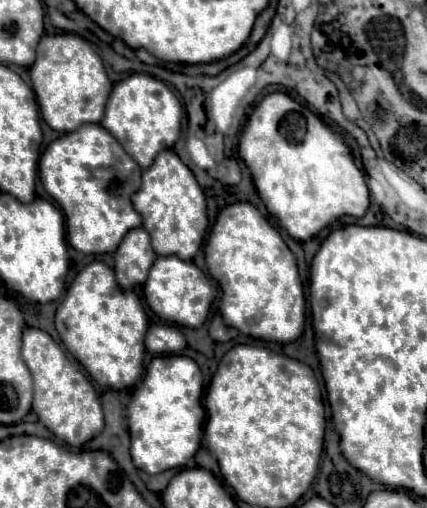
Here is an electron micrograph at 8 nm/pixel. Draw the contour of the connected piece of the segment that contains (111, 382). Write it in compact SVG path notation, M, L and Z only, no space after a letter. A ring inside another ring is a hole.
M92 261L74 277L64 301L56 309L54 325L66 349L96 383L128 389L142 377L146 313L134 291L118 287L114 271L106 263Z

